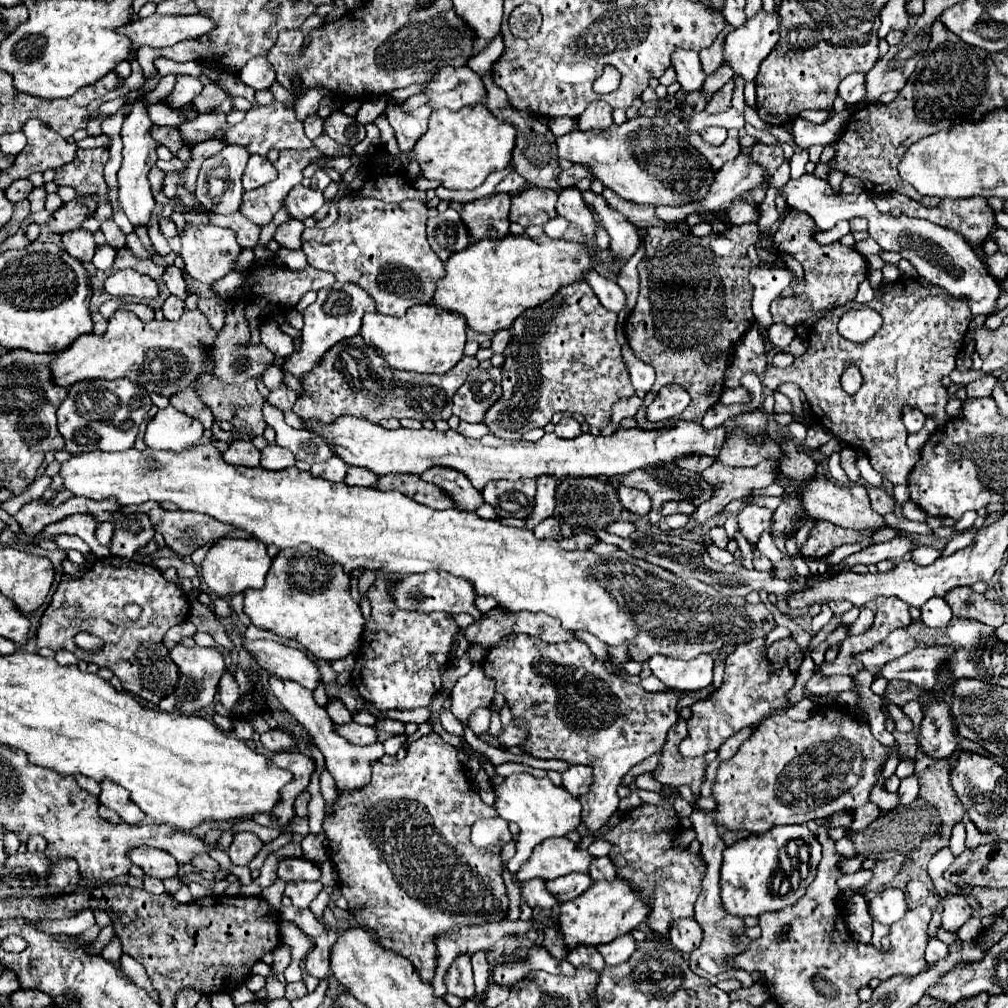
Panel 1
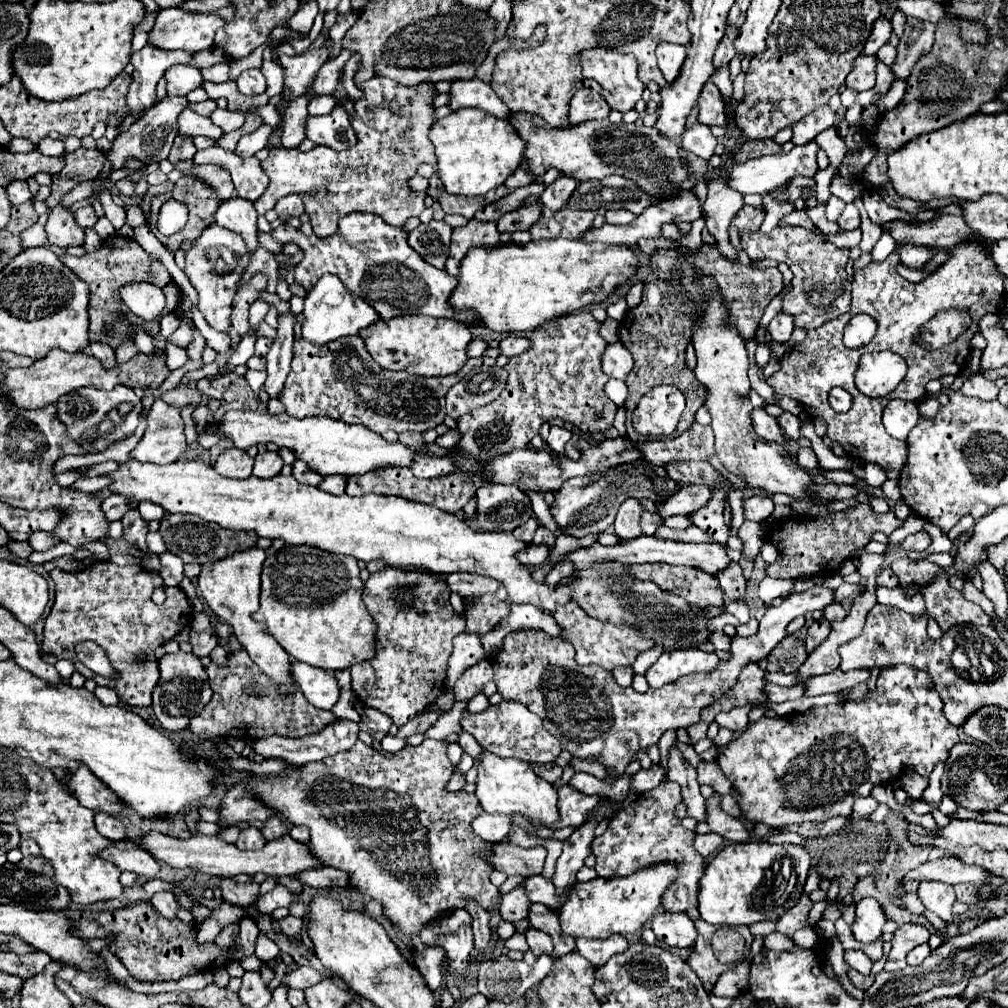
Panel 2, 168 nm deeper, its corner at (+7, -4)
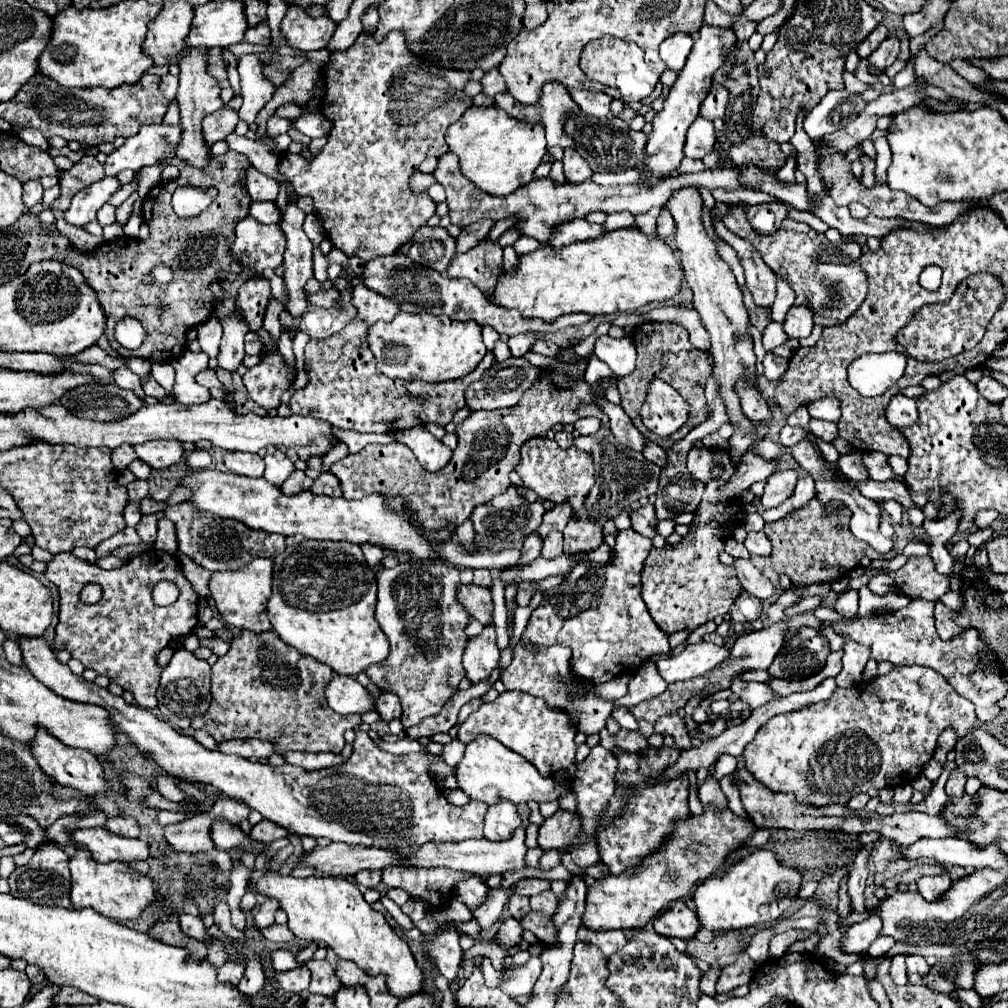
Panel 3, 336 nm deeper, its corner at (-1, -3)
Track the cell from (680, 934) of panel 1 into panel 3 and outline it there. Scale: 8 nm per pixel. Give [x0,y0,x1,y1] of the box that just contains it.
[655,901,699,941]

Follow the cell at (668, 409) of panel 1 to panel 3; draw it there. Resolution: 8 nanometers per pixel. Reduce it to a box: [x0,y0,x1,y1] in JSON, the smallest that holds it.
[641,381,689,437]

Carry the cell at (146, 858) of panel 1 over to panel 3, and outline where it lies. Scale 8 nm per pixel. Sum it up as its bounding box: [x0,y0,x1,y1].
[71,827,149,863]

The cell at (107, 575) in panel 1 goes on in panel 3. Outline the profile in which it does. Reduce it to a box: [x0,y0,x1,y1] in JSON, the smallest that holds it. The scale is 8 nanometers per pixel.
[45,549,199,711]

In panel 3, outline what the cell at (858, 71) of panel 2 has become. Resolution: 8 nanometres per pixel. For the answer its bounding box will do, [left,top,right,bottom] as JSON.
[867,37,899,85]

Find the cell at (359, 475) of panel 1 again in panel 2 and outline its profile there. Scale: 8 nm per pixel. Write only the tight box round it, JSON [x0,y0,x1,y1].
[317,474,345,496]

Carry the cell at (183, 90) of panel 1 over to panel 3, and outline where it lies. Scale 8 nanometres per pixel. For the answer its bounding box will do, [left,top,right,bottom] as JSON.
[105,123,181,175]

